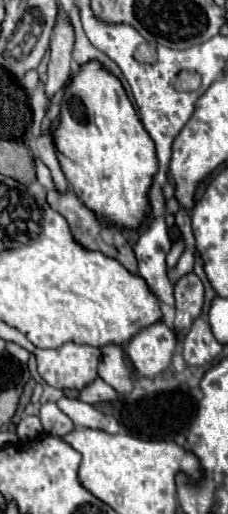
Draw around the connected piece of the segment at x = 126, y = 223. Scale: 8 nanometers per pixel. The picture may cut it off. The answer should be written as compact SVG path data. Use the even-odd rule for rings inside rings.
M88 60L78 68L76 74L70 74L70 80L62 88L64 98L60 100L60 122L54 128L54 144L60 160L60 168L74 188L76 196L96 214L102 222L112 222L122 226L126 232L138 228L148 216L146 192L156 174L156 152L150 134L144 130L132 102L126 96L122 82L102 66L98 60Z

